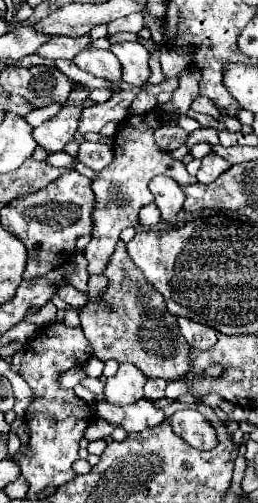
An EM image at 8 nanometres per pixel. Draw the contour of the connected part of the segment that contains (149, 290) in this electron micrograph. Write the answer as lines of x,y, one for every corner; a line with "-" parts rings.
123,241
117,243
103,275
109,281
107,291
79,311
81,327
93,345
95,357
101,361
115,359
119,363
133,363
151,379
161,377
165,381
177,381
189,373
189,345
177,329
177,317
167,311
161,293
157,293
157,289
145,281
141,269
133,265

